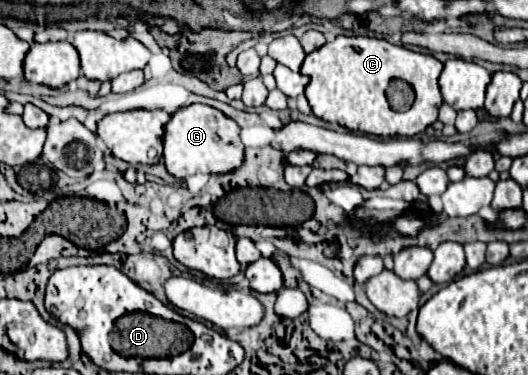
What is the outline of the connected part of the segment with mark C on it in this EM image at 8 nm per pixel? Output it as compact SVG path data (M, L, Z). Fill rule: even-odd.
M337 36L333 42L311 52L301 66L301 72L311 78L305 96L317 118L379 138L411 138L425 132L425 128L437 120L439 106L443 104L437 84L441 70L443 64L431 54L413 52L389 44L387 40L367 36ZM395 78L409 82L417 94L407 112L393 112L389 108L385 90Z

